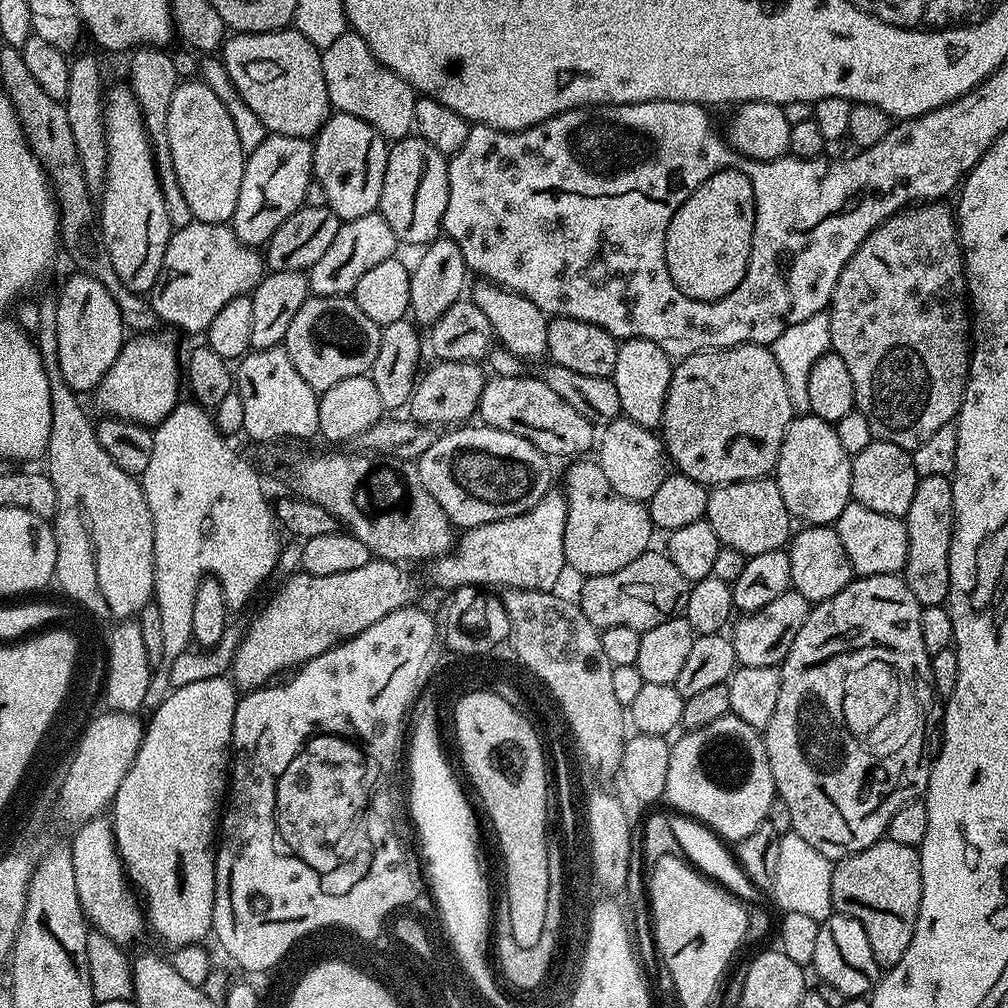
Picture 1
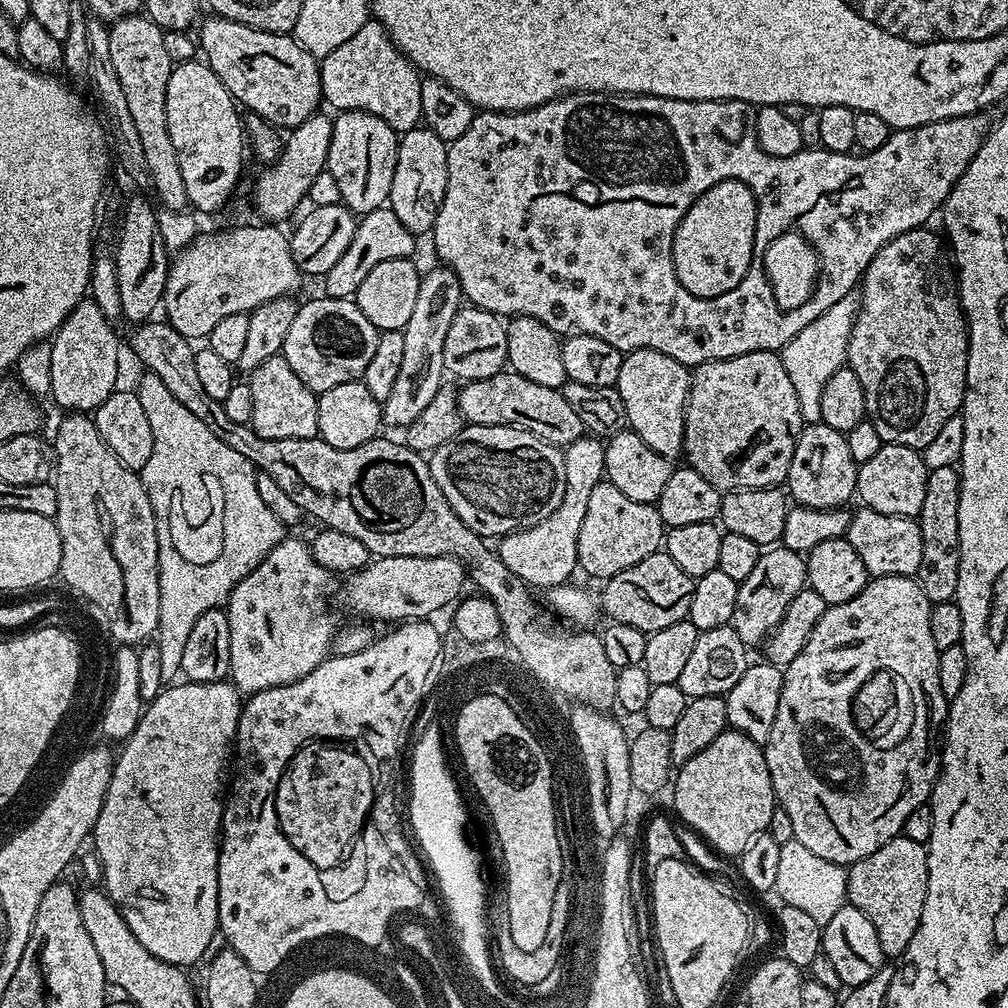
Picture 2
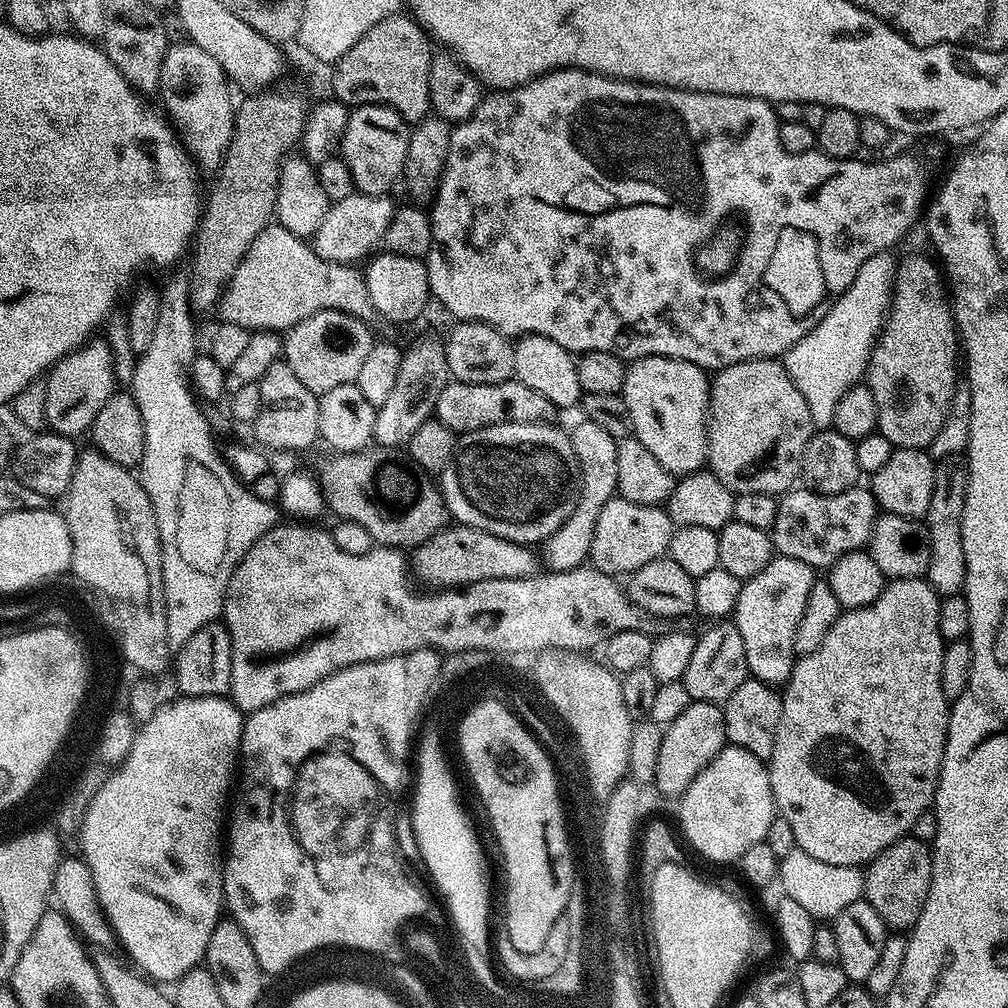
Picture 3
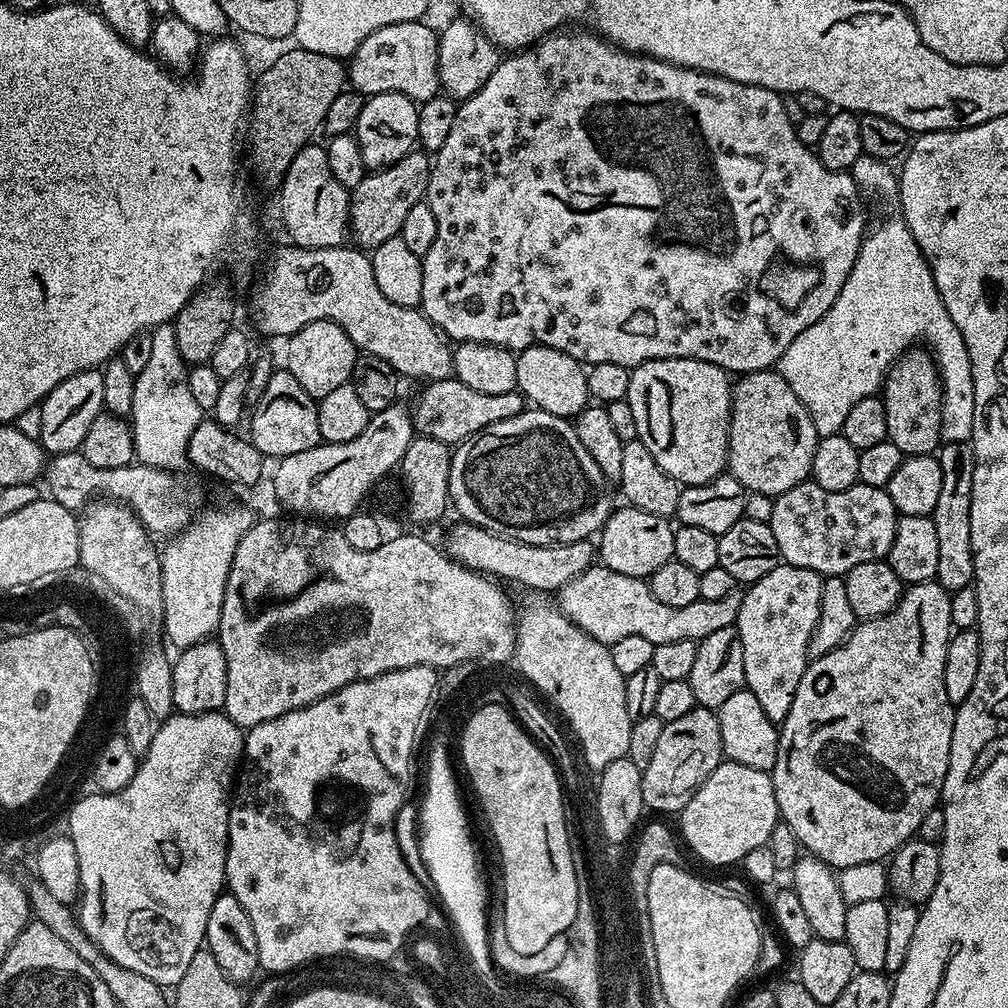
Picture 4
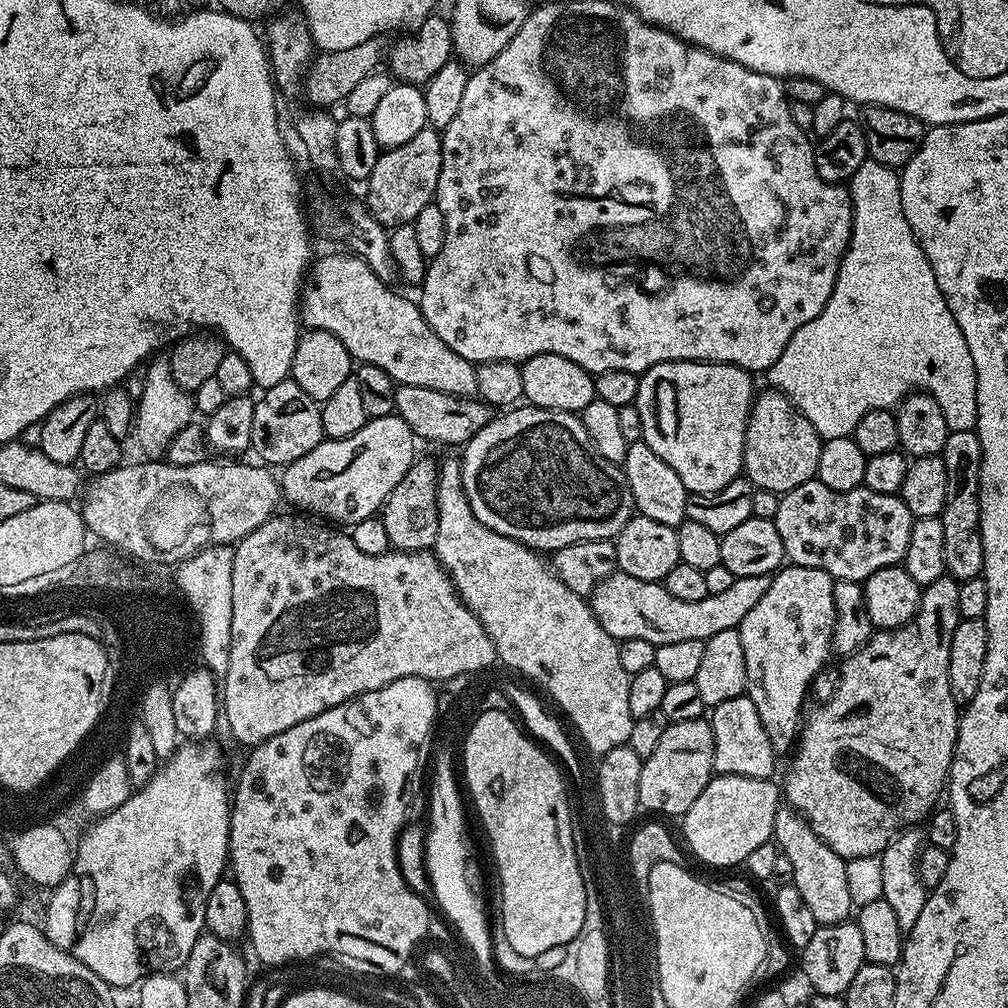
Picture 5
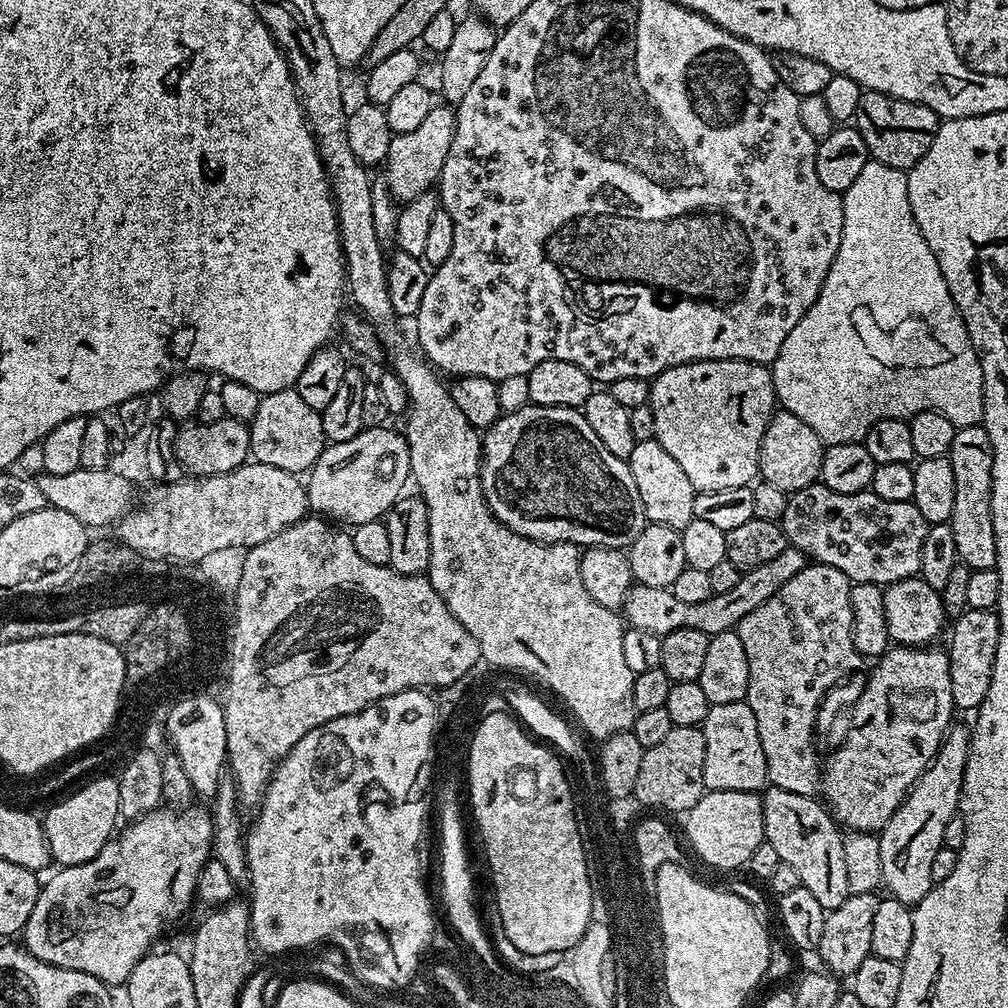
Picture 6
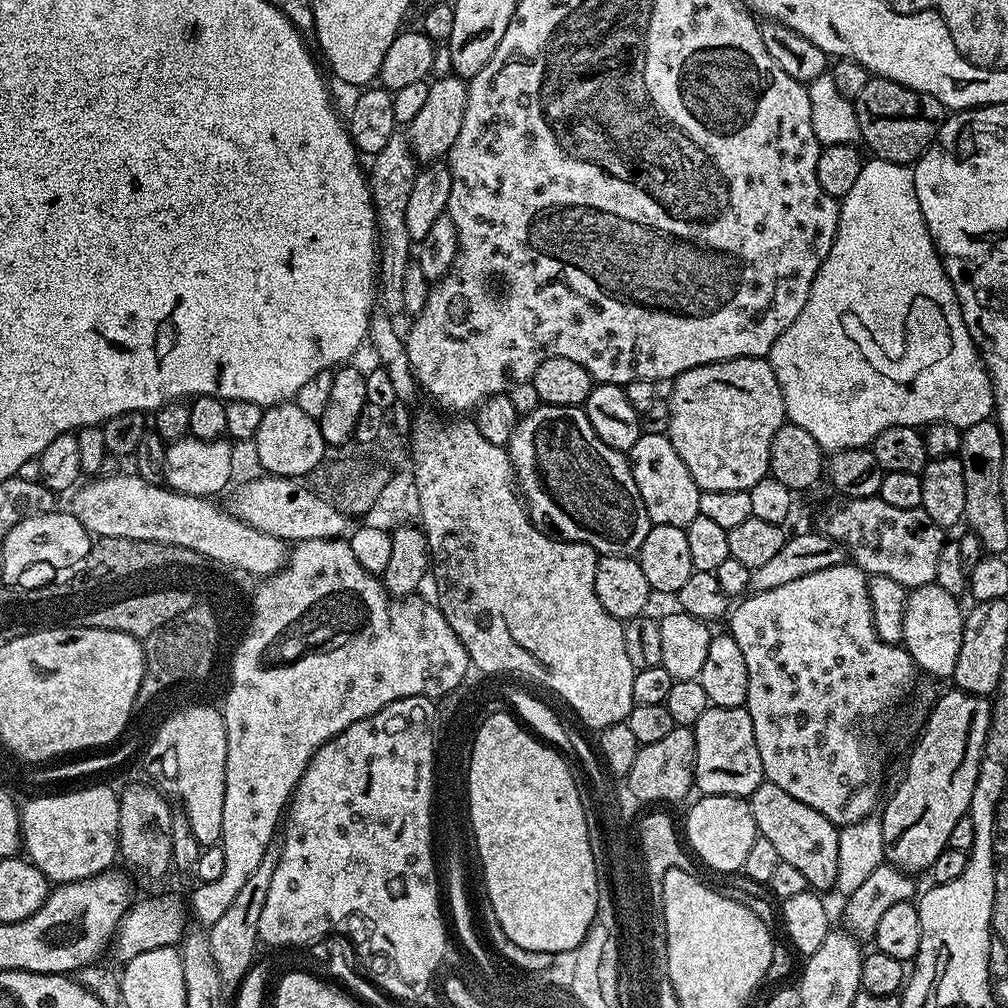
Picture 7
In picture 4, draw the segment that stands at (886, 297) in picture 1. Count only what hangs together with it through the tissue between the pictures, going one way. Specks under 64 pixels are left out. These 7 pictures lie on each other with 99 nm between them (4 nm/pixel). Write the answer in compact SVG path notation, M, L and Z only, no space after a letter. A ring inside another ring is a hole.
M913 346L903 353L885 375L882 399L886 406L887 440L894 442L905 456L926 456L941 447L944 389L940 387L940 369L931 351Z

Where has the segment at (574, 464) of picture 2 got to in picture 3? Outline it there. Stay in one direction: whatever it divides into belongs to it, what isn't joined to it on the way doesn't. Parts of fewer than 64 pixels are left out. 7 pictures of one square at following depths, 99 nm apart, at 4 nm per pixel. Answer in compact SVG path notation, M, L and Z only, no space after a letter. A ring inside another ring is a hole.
M580 418L573 428L570 428L572 445L574 446L574 454L580 460L580 496L576 500L574 510L570 514L570 518L566 518L566 522L562 522L562 526L558 530L554 530L554 534L550 534L547 540L543 541L544 556L542 552L542 560L544 560L549 569L554 572L562 570L574 570L581 567L588 560L590 554L590 542L594 542L594 526L598 522L598 514L600 508L606 506L606 502L617 495L616 487L618 486L618 450L616 449L617 441L610 434L606 434L606 430L602 430L602 426L598 426L598 422L590 422L589 420Z

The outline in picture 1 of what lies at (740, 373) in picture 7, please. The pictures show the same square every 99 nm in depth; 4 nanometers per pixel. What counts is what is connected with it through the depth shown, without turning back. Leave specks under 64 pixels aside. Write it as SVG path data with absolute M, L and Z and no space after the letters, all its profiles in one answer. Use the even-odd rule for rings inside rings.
M646 338L623 341L618 347L618 362L610 379L618 386L620 411L625 417L643 428L655 429L663 421L666 394L670 390L670 378L674 367L673 357L667 356L654 342Z

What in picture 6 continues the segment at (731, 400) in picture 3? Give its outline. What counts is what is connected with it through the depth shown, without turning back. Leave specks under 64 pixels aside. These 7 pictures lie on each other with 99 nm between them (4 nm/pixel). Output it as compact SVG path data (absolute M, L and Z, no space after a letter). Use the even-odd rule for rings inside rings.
M783 410L773 412L772 421L766 426L766 434L760 443L760 476L763 483L778 486L778 490L789 494L817 483L825 447L818 434L814 434L802 418Z

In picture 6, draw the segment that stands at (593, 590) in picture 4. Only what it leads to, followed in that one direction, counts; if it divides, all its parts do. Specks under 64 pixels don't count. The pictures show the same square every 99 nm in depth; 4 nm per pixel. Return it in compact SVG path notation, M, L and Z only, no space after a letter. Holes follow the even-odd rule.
M789 547L778 554L771 562L763 566L754 566L754 570L743 573L738 586L733 586L727 594L712 594L706 602L682 602L674 598L671 588L658 586L642 586L633 583L628 596L624 599L622 616L631 627L638 630L650 630L650 634L658 634L663 638L674 630L689 628L702 630L708 637L717 636L720 632L730 632L739 629L742 618L750 614L750 610L758 610L766 598L774 598L794 574L798 574L806 567L806 557L797 548Z

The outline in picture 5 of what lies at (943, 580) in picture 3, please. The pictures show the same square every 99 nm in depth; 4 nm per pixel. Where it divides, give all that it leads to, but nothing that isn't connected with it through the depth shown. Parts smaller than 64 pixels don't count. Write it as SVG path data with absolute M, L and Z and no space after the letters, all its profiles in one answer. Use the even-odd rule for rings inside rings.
M975 430L949 432L943 453L946 462L946 506L940 511L942 522L942 554L946 557L945 573L958 581L969 580L984 571L982 558L982 534L980 533L980 467L982 466L982 442Z

